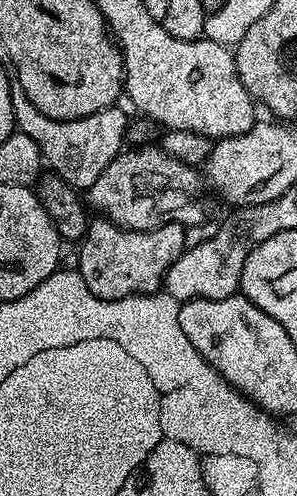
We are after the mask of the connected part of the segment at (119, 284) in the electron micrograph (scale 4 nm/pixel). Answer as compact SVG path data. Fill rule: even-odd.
M102 217L88 222L79 247L77 270L99 299L127 299L131 295L154 295L163 286L167 270L188 246L188 232L180 223L161 225L152 231L126 231Z

